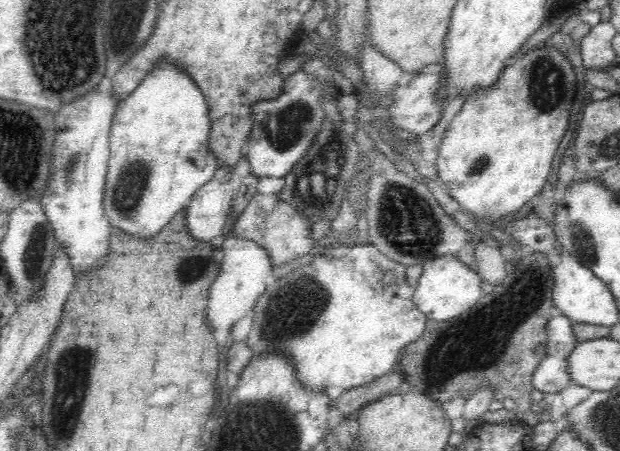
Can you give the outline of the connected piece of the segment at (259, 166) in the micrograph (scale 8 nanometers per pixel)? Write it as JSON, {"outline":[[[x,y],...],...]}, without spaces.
{"outline":[[[300,69],[285,80],[284,88],[275,98],[251,105],[252,127],[247,139],[251,171],[260,176],[284,177],[296,160],[312,143],[322,121],[319,97],[324,91],[322,82],[312,80]]]}

